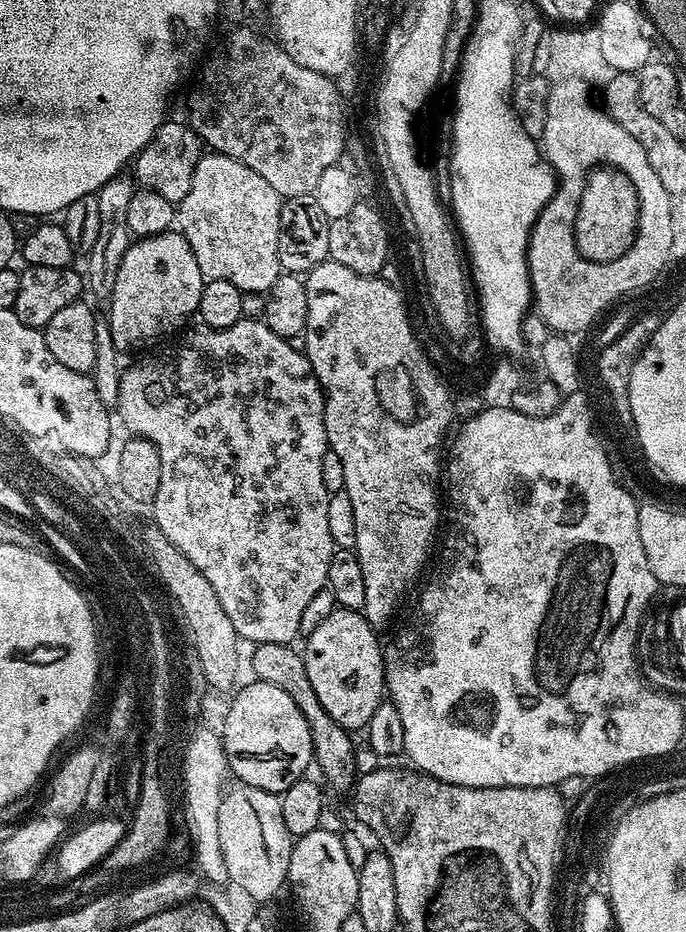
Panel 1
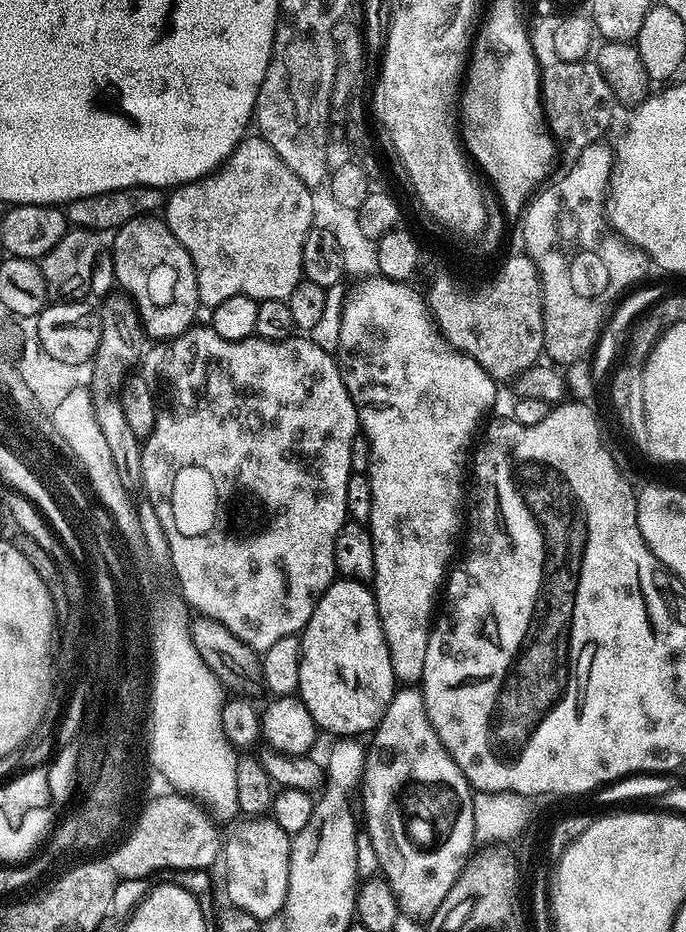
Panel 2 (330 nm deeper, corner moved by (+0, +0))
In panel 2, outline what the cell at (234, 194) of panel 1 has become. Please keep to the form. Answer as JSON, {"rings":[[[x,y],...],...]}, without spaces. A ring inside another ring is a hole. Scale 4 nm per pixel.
{"rings":[[[258,134],[245,135],[233,152],[228,155],[228,159],[220,165],[216,171],[208,176],[202,177],[201,180],[195,180],[189,184],[181,184],[179,188],[173,188],[167,193],[166,203],[162,208],[162,219],[168,225],[168,229],[182,242],[186,254],[194,262],[194,270],[198,278],[198,294],[200,295],[201,305],[205,309],[211,310],[218,306],[218,302],[226,302],[226,298],[235,296],[249,296],[255,300],[287,300],[290,294],[294,294],[294,286],[298,286],[304,274],[302,266],[302,246],[306,242],[306,234],[311,232],[314,227],[314,217],[316,215],[315,202],[313,200],[313,189],[307,188],[304,183],[289,168],[278,154],[262,137]]]}

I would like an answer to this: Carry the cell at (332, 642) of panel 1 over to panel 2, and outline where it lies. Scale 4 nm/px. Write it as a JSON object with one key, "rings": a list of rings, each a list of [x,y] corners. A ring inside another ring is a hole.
{"rings":[[[337,578],[333,580],[331,586],[322,594],[322,598],[316,604],[314,614],[310,614],[310,622],[304,627],[300,636],[300,686],[298,689],[298,698],[306,706],[306,710],[310,710],[310,714],[314,718],[317,729],[333,732],[336,738],[356,738],[365,732],[371,733],[375,729],[376,724],[382,718],[382,714],[386,714],[386,706],[390,706],[392,695],[396,693],[398,681],[394,674],[394,666],[390,662],[390,650],[386,644],[382,622],[378,616],[378,606],[376,605],[375,591],[367,583],[359,580],[350,580],[347,578]]]}

